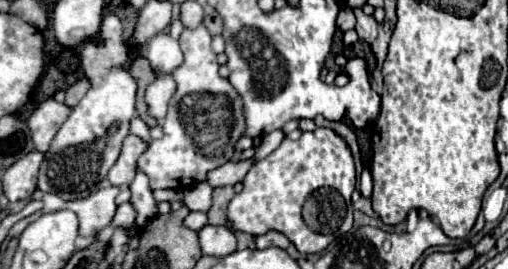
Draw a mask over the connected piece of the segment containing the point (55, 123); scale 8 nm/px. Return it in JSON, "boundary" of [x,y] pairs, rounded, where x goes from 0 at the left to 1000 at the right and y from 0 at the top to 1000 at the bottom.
{"boundary":[[[96,364],[77,387],[77,401],[61,424],[53,446],[61,476],[61,506],[69,528],[69,550],[77,565],[93,565],[104,506],[120,476],[120,461],[132,446],[140,424],[140,401],[128,379],[112,379],[108,364]]]}

